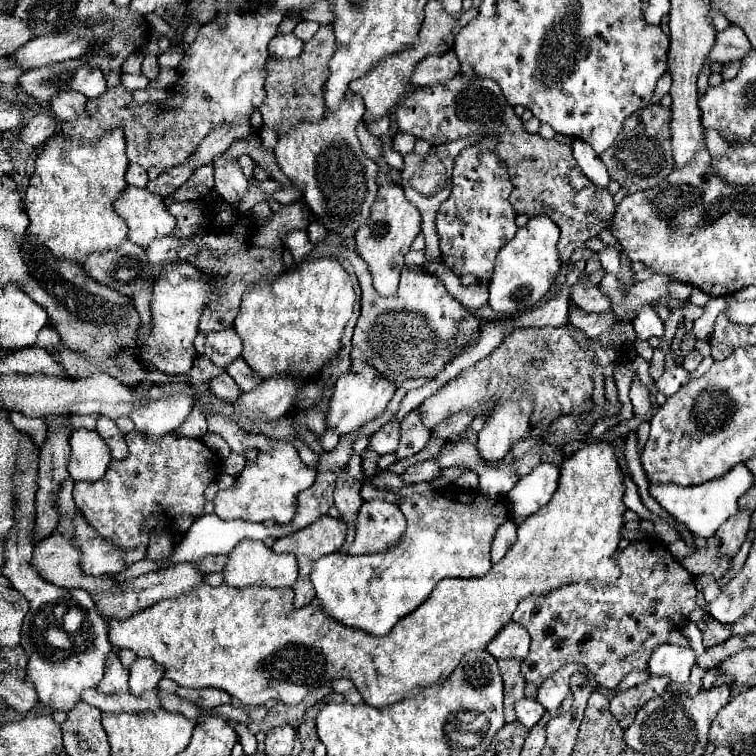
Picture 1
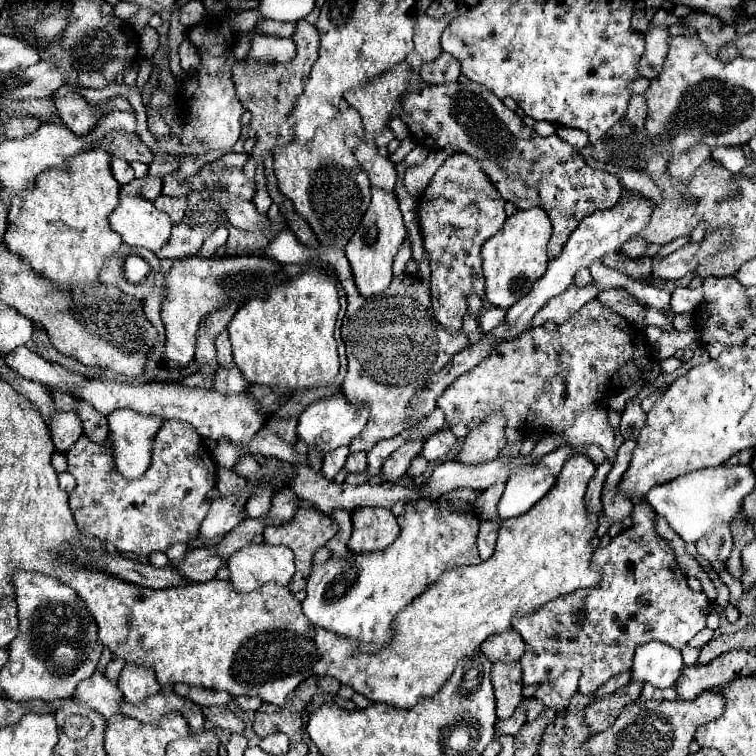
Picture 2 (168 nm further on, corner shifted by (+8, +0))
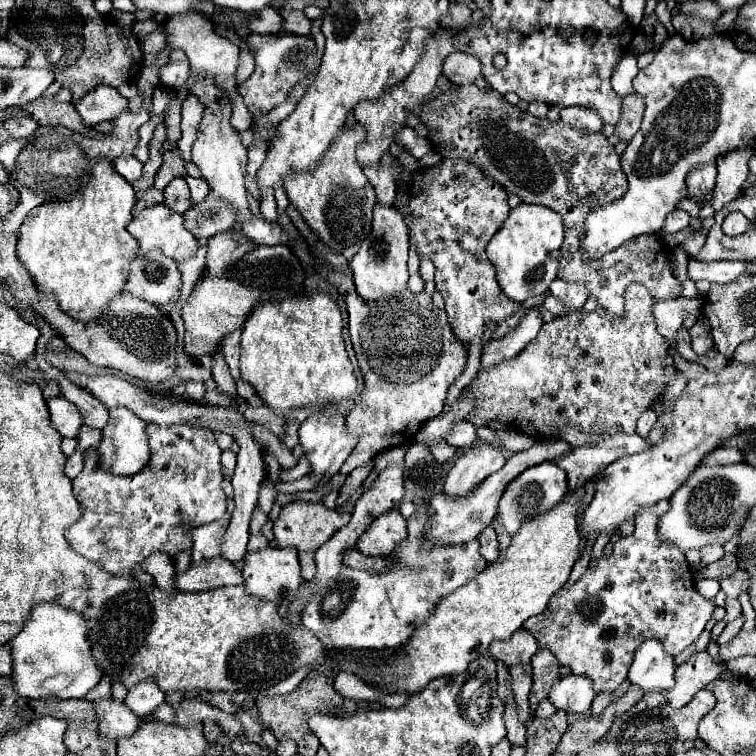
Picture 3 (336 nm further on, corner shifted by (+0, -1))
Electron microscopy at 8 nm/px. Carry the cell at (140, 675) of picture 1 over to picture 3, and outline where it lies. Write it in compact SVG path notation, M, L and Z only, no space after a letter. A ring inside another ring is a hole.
M146 680L146 682L140 682L128 690L124 704L138 718L142 718L142 716L152 714L160 704L164 704L164 698L166 698L166 694L158 688L158 684L154 684L154 680Z

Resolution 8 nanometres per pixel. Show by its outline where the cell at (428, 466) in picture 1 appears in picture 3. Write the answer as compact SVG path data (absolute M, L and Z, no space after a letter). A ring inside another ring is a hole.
M462 422L456 424L454 432L450 432L450 440L448 444L456 446L456 448L468 448L476 442L476 426L472 422Z

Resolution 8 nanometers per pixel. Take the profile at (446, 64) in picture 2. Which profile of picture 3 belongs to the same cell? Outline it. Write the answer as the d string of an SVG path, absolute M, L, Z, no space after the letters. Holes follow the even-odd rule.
M454 52L444 62L444 74L452 84L470 84L474 82L482 72L482 64L476 56Z

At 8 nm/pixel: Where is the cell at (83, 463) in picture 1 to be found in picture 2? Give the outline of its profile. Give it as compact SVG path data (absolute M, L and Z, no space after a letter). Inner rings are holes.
M56 413L54 421L48 423L52 431L52 441L58 453L66 453L72 449L72 445L84 435L82 421L76 413Z

